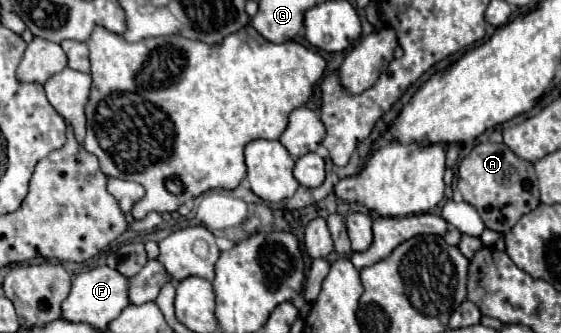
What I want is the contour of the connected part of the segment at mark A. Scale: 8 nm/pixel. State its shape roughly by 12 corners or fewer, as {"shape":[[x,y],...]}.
{"shape":[[477,143],[457,189],[487,229],[507,233],[539,205],[533,163]]}

